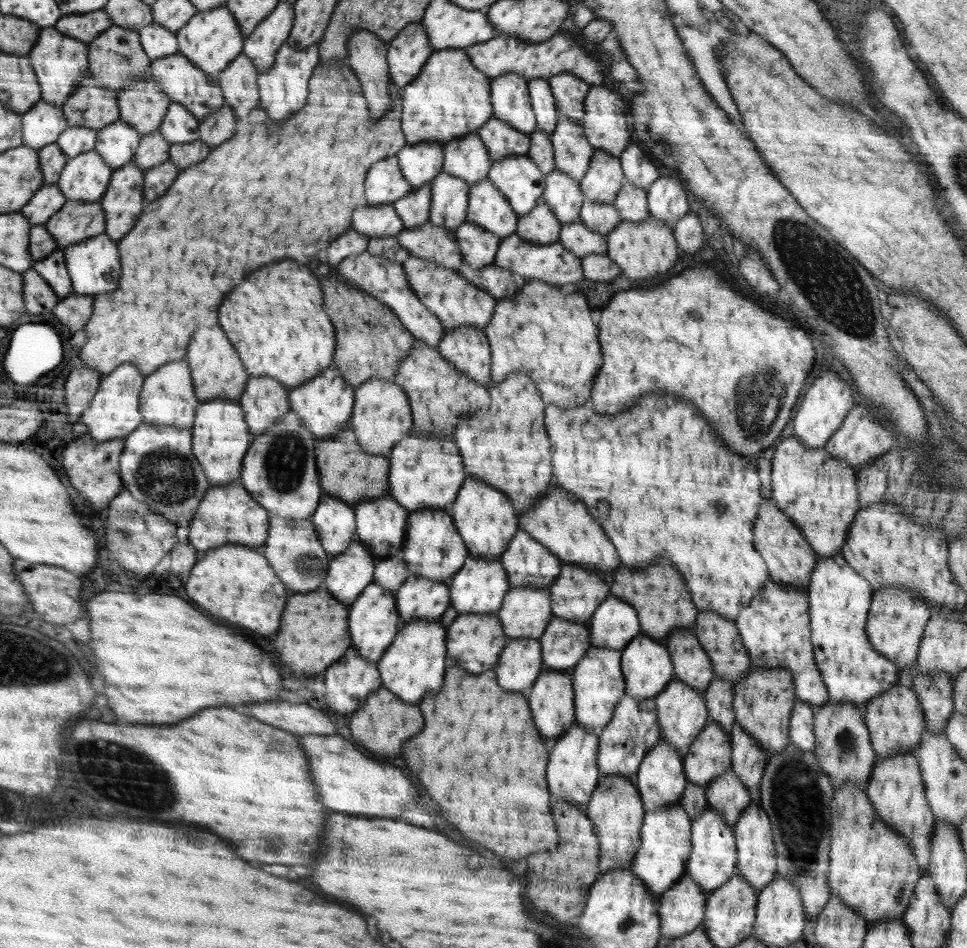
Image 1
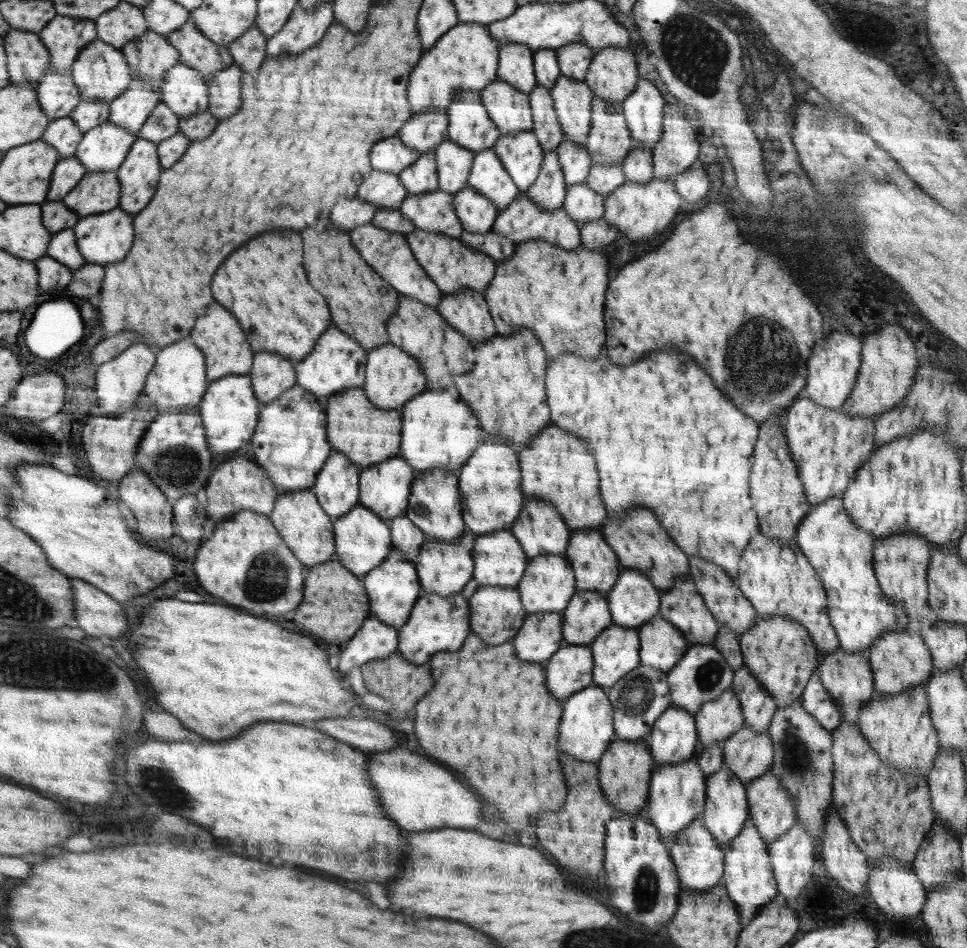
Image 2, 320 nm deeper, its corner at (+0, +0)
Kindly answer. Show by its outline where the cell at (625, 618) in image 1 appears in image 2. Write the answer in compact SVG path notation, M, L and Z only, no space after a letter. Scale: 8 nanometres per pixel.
M621 570L619 580L606 594L614 624L638 629L659 614L661 594L642 572Z

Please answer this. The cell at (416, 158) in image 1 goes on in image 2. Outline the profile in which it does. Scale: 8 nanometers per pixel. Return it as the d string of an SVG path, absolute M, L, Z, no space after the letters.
M432 107L423 113L411 115L398 136L405 145L416 149L420 155L440 146L448 139L450 117L442 109Z

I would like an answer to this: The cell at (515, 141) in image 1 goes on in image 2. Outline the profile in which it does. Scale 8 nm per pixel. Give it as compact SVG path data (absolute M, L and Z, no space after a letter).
M498 78L482 91L482 100L502 136L531 131L533 116L528 95Z

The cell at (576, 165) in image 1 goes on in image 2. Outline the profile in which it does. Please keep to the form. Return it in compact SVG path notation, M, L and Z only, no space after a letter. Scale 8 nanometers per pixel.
M560 76L554 88L550 90L558 115L564 139L570 139L578 144L587 143L592 124L592 105L594 94L586 82L570 80Z

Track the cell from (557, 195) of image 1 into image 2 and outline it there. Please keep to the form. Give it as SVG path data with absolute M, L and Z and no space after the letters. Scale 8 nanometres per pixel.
M562 139L555 151L567 186L584 183L593 165L588 149L573 140Z

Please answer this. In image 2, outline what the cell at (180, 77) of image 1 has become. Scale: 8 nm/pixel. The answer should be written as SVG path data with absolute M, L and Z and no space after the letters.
M188 18L178 30L167 34L166 37L179 49L180 61L198 70L206 84L208 79L234 64L234 57L229 50L204 36L192 18Z

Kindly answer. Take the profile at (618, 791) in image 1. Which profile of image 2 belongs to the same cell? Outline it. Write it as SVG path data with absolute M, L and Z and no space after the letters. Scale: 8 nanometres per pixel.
M647 738L635 741L618 739L610 745L610 748L599 760L598 767L599 783L616 813L620 811L628 814L628 816L638 816L638 814L646 813L649 782L654 770L653 756Z

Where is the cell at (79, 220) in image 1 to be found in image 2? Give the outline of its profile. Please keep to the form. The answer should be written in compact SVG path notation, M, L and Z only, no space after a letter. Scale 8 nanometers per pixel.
M118 170L85 173L84 178L62 200L80 217L100 215L119 206L122 185Z

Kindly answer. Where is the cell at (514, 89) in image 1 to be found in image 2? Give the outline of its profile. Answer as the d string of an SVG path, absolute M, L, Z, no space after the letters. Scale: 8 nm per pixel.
M508 43L499 47L498 78L529 95L537 86L533 53L525 44Z

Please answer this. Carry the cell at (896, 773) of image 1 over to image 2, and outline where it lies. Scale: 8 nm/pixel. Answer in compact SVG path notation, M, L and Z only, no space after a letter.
M925 686L904 691L899 695L873 697L860 711L857 725L881 761L903 773L927 778L940 751L938 735L933 727Z

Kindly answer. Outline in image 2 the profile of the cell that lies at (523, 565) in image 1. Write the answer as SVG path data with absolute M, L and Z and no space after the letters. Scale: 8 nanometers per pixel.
M528 497L528 506L523 508L522 514L515 520L510 531L515 535L520 545L523 545L524 553L532 560L538 556L562 556L565 557L568 543L568 527L560 513L551 502Z

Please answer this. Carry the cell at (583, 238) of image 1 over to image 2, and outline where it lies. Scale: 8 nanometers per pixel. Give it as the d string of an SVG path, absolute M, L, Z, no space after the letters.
M584 182L567 187L563 207L577 223L599 219L605 211L605 200Z

